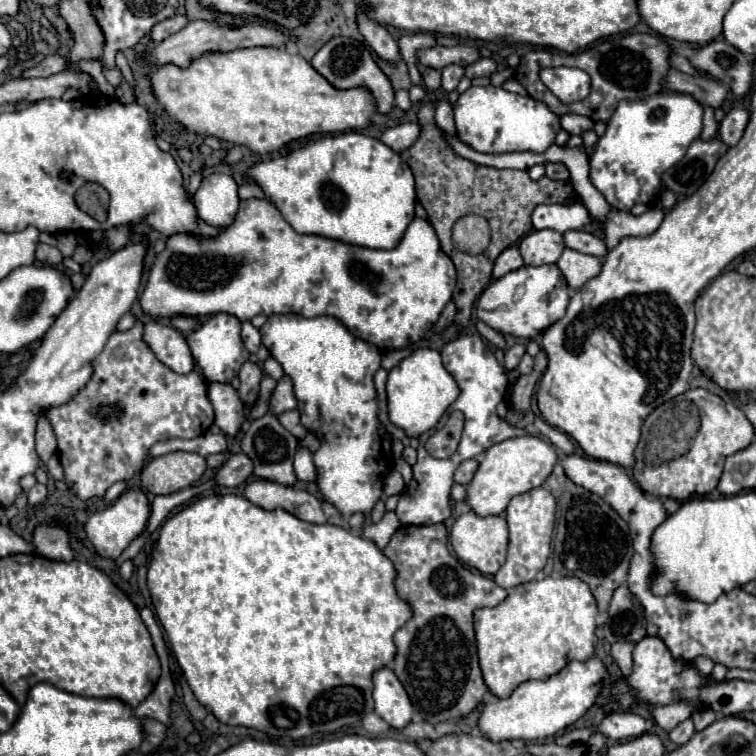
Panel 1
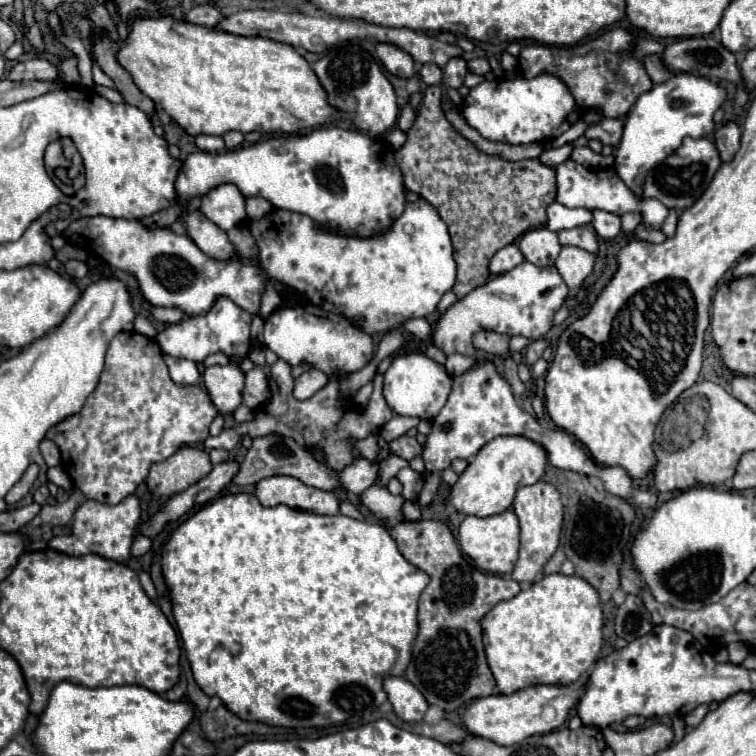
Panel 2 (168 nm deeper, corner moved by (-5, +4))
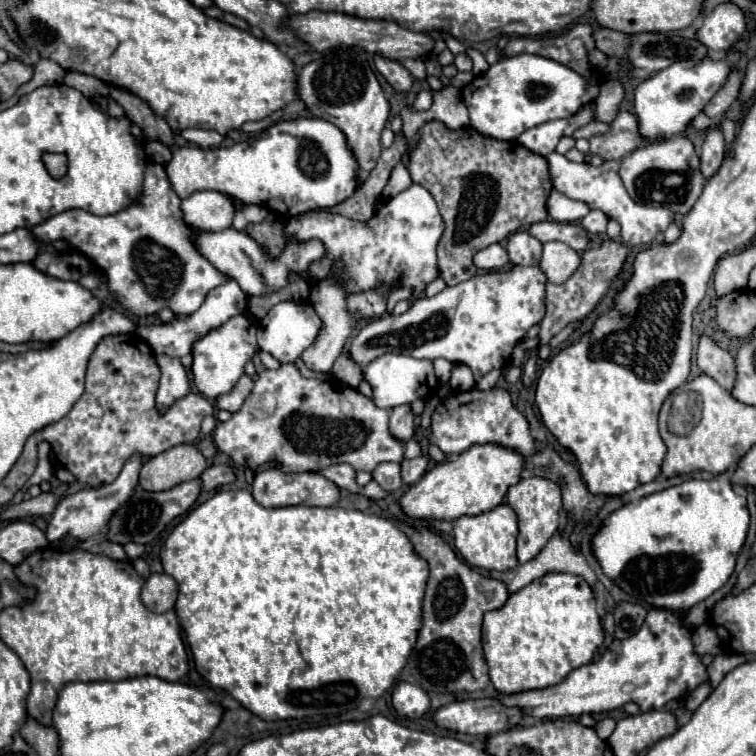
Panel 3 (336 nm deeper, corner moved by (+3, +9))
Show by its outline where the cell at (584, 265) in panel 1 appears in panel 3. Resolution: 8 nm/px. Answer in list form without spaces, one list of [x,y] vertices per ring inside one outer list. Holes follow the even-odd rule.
[[[559,241],[543,243],[543,255],[539,261],[539,269],[545,273],[551,283],[565,283],[579,267],[581,255],[573,251],[569,245]]]

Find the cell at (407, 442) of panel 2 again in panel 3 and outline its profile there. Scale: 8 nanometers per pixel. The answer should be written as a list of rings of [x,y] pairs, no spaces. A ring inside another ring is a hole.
[[[399,405],[391,411],[391,433],[401,439],[401,441],[409,441],[413,439],[413,431],[415,431],[415,423],[413,423],[415,415],[411,411],[411,405]]]

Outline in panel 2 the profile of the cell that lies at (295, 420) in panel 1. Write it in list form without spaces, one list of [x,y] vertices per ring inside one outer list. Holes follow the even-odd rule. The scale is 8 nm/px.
[[[255,366],[253,370],[249,370],[245,374],[245,388],[243,388],[243,404],[249,406],[251,410],[259,408],[261,404],[265,404],[271,398],[269,392],[269,382],[267,382],[267,374],[261,366]]]

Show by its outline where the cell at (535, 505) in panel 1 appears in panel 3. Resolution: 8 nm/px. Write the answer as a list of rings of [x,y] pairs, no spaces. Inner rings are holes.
[[[543,477],[521,479],[507,491],[507,503],[519,517],[519,537],[517,537],[517,559],[519,563],[531,561],[545,543],[553,537],[559,527],[559,511],[561,511],[561,489],[557,483]]]

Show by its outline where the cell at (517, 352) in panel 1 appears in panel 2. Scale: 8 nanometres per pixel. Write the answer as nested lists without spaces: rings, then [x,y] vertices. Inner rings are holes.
[[[535,340],[525,348],[525,364],[531,366],[533,362],[537,362],[543,354],[543,350],[547,348],[547,340]]]

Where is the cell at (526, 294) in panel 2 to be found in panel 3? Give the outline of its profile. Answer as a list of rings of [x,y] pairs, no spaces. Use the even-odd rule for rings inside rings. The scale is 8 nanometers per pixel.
[[[519,267],[475,275],[459,285],[445,287],[435,297],[417,297],[401,315],[383,315],[367,321],[351,341],[349,359],[361,367],[383,353],[401,353],[415,359],[443,357],[463,363],[481,379],[491,369],[503,369],[513,347],[545,315],[545,275],[539,267]]]

